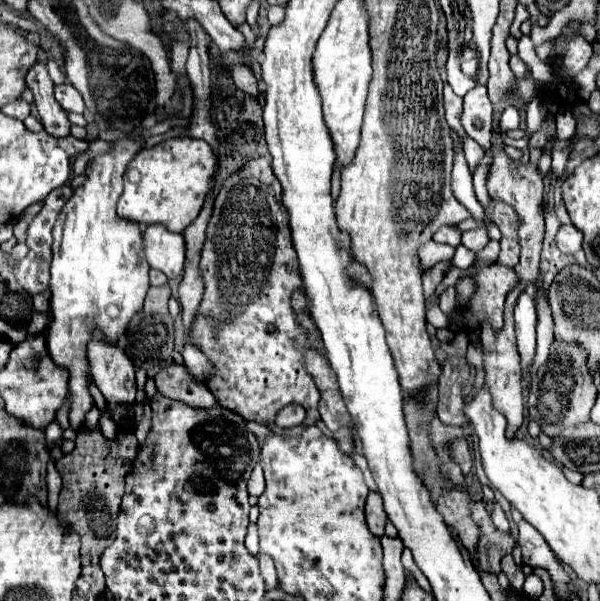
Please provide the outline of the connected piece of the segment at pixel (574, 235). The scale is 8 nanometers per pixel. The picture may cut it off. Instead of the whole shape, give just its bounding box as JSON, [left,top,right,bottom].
[555,225,583,255]

